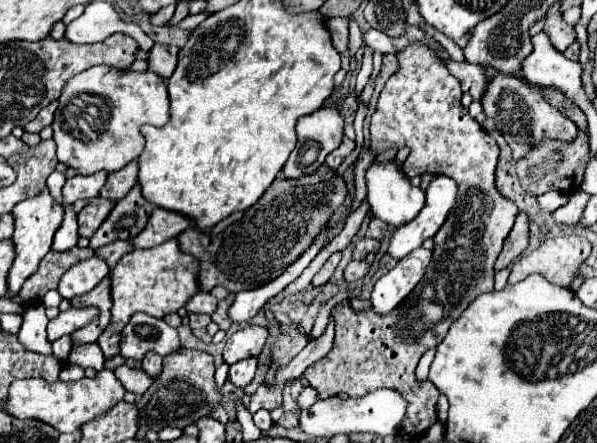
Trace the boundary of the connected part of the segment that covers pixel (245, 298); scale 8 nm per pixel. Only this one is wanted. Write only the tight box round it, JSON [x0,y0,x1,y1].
[228,231,328,323]

